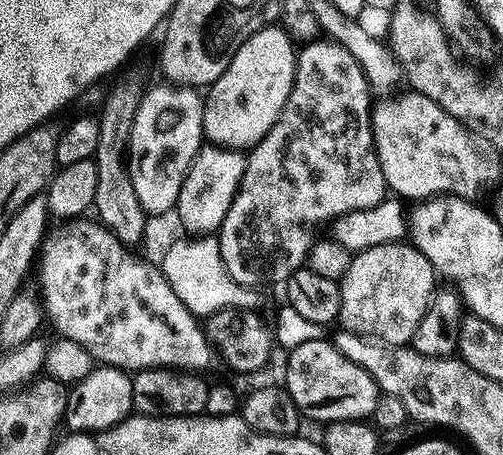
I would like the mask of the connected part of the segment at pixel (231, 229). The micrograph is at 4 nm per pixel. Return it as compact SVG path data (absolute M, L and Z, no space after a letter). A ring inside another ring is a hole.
M316 38L305 43L297 51L296 73L290 98L286 98L286 106L280 115L282 122L278 122L278 126L273 126L257 142L258 150L250 150L247 153L246 159L250 166L246 166L240 189L236 192L227 218L221 222L218 229L222 262L230 278L234 278L234 282L249 286L283 285L290 278L290 274L298 271L302 264L296 260L276 260L276 240L280 244L289 244L292 248L307 250L314 243L309 226L324 223L327 225L354 210L366 210L384 201L386 185L382 166L378 162L376 143L372 137L374 100L371 98L373 99L366 78L362 74L362 66L354 62L354 54L350 54L350 50L346 50L336 41ZM294 152L298 156L300 152L302 156L306 156L306 162L310 162L310 168L316 176L298 176L298 172L294 172Z

